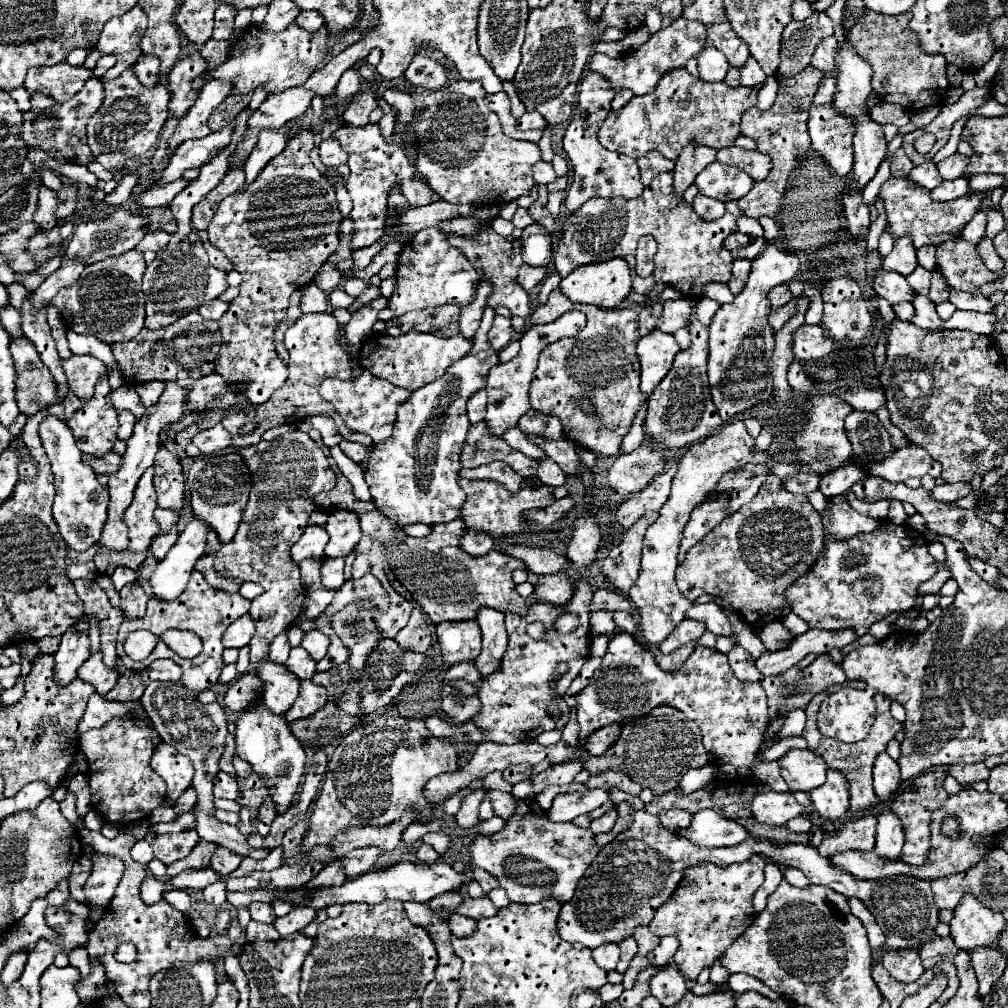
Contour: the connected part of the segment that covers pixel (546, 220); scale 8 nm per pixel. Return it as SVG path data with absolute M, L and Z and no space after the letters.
M539 186L539 198L529 206L529 214L533 214L533 218L539 224L547 226L549 232L553 234L555 232L555 220L553 220L553 216L547 210L547 194L549 194L547 192L547 186Z

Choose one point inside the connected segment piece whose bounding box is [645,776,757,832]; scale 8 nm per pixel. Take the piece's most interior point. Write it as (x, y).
(733, 797)

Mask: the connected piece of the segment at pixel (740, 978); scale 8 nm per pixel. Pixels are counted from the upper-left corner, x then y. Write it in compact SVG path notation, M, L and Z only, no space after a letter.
M733 974L733 976L729 978L729 988L733 988L737 994L743 994L743 992L753 990L753 992L763 994L763 996L769 998L769 1000L777 1000L777 998L779 998L769 986L765 986L763 982L755 980L755 978L747 976L747 974Z

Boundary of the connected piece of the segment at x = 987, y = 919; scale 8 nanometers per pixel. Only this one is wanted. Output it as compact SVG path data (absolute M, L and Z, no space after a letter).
M965 894L965 898L961 898L961 906L953 910L953 920L949 926L955 944L961 950L971 952L977 946L997 942L1005 920L1001 912L989 910L987 906L981 906L973 894Z

